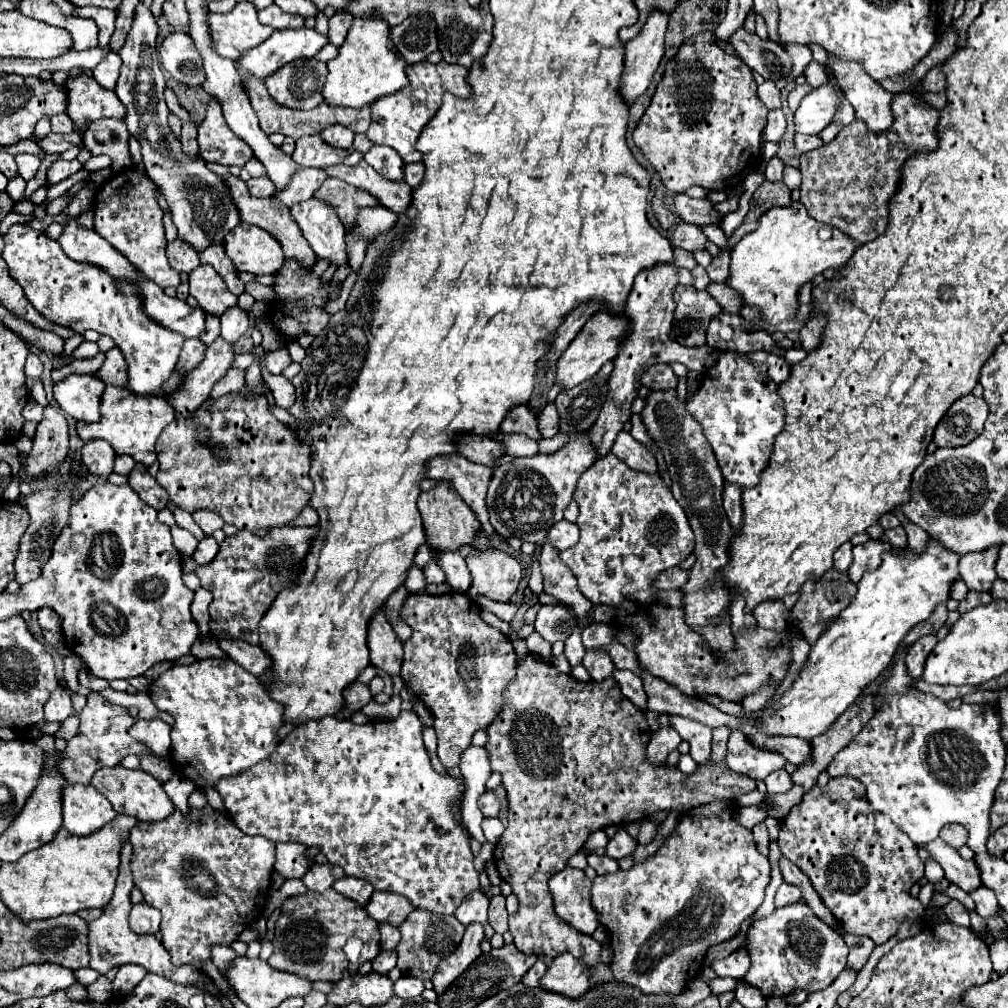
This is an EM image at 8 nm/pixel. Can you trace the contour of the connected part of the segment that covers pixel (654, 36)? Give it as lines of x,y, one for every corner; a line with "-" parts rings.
653,12
641,32
625,44
625,68
621,74
619,94
631,106
649,88
653,74
663,58
663,36
669,16

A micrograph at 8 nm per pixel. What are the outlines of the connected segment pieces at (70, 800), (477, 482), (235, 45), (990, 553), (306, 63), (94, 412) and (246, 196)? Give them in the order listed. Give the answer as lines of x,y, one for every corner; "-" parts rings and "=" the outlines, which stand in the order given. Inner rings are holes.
67,784
63,788
63,826
71,834
89,836
89,834
97,832
99,828
103,828
107,822
111,822
115,816
117,816
117,812
113,810
111,802
107,798
103,798
97,790
93,790
93,786
=
447,454
447,456
435,456
427,460
425,464
425,476
433,480
447,480
455,486
455,490
461,494
461,498
473,508
477,514
481,528
491,536
493,526
489,524
489,514
485,506
487,486
491,480
491,466
481,466
475,462
469,462
461,454
=
239,2
227,14
209,12
207,24
213,50
231,60
237,60
245,50
259,46
273,34
271,26
263,26
257,20
257,10
249,2
=
991,546
989,550
969,552
961,556
959,574
961,580
967,584
967,588
973,588
977,592
987,592
993,586
993,582
997,580
997,572
995,572
997,554
999,554
999,546
=
307,58
285,64
277,74
265,80
269,94
287,108
311,110
323,102
323,84
327,76
327,64
=
71,374
65,380
55,384
57,404
75,420
97,422
101,418
101,394
105,384
87,374
=
227,174
227,176
219,176
219,178
221,178
221,182
227,186
231,198
233,198
237,210
239,210
241,220
247,222
247,224
255,224
255,226
259,226
259,228
263,228
263,230
269,230
269,234
273,234
273,236
281,242
283,252
285,252
285,258
293,258
293,260
301,262
307,270
317,262
315,252
311,250
309,242
305,242
305,236
301,234
297,222
291,218
289,208
281,206
279,202
273,202
271,198
255,198
255,196
251,196
249,190
247,190
247,186
245,186
245,182
243,182
239,176

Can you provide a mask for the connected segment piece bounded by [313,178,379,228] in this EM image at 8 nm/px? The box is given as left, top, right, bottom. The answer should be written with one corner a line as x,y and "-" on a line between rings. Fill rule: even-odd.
327,178
327,182
323,182
313,196
319,198
319,200
329,202
335,208
341,222
345,224
345,228
353,226
355,214
357,214
359,208
379,204
369,192
359,190
359,188
355,188
355,186
347,184
347,182
337,180
337,178

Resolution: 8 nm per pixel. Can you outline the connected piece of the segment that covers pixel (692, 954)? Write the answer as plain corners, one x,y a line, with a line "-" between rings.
713,802
713,804
705,804
699,808
693,808
693,814
687,812
681,822
675,826
675,830
671,832
671,836
663,842
663,846
645,862
635,864
631,870
619,870
617,874
609,874
609,876
597,876
593,880
593,888
591,888
591,904
593,910
599,916
599,922
609,930
611,936
611,946
613,946
613,960
611,960
611,972
615,976
617,982
623,982
627,986
639,988
643,994
669,994
669,996
679,996
685,992
687,988
687,980
689,980
689,968
699,962
699,966
703,964
705,952
709,946
725,942
729,938
733,938
739,930
739,924
749,918
763,902
763,894
765,894
765,886
769,884
769,860
761,854
757,854
755,842
753,842
753,834
751,830
739,826
733,818
735,812
735,804
733,802

